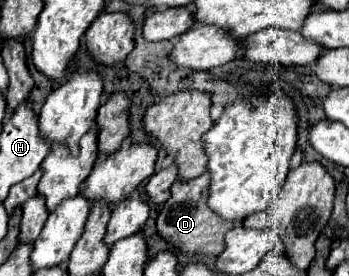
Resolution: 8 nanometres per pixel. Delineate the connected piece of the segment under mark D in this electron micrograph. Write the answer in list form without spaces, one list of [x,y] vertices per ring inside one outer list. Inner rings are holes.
[[[204,172],[198,178],[192,180],[176,180],[172,184],[172,196],[166,200],[166,204],[162,204],[160,214],[158,214],[158,232],[160,236],[176,250],[184,250],[184,252],[196,252],[200,256],[218,256],[224,252],[226,244],[224,244],[224,234],[236,226],[240,226],[242,222],[232,222],[232,220],[224,220],[222,216],[218,216],[216,212],[210,210],[208,202],[208,186],[210,186],[210,174]]]

